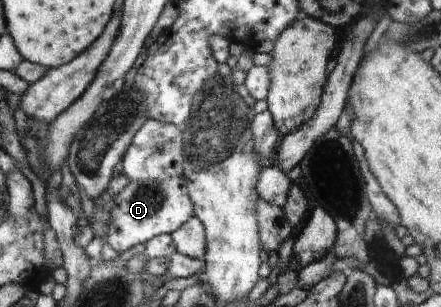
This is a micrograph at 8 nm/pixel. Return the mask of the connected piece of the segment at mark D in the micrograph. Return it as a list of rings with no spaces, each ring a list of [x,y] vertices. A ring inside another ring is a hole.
[[[180,176],[160,181],[129,181],[114,198],[112,219],[105,241],[115,252],[123,253],[136,244],[143,244],[160,234],[171,234],[183,226],[194,215],[194,204],[190,199],[185,179]]]

